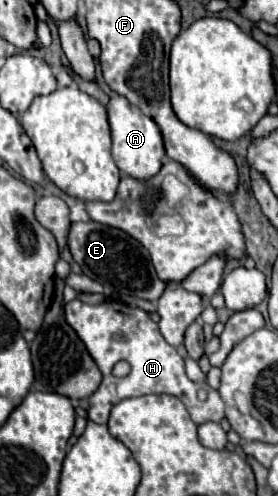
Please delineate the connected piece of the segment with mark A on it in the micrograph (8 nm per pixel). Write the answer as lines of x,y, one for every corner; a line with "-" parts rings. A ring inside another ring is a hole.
122,96
110,98
108,120
110,120
110,130
112,130
112,158
116,166
120,168
120,172
136,180
148,180
156,176
166,156
164,140
162,140
162,132
158,124
152,118
146,120
146,116
136,106
128,104
128,100
124,100

